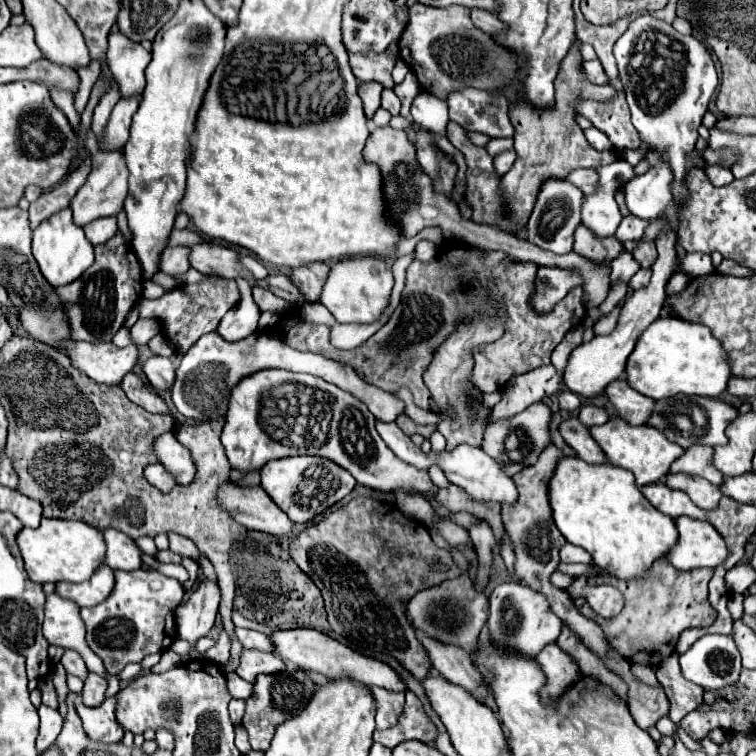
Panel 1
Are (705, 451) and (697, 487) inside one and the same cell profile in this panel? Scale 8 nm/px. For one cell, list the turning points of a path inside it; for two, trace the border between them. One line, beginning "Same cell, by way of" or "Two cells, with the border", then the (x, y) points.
Two cells, with the border (669, 473), (684, 473), (689, 474), (690, 476), (699, 476), (705, 478), (708, 482), (711, 482), (712, 484), (719, 486)

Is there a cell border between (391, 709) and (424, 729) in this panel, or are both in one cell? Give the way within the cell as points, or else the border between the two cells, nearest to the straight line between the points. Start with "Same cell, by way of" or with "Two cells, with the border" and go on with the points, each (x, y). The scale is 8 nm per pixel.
Two cells, with the border (375, 729), (385, 730), (397, 724), (398, 718), (401, 717), (404, 709), (405, 691)

